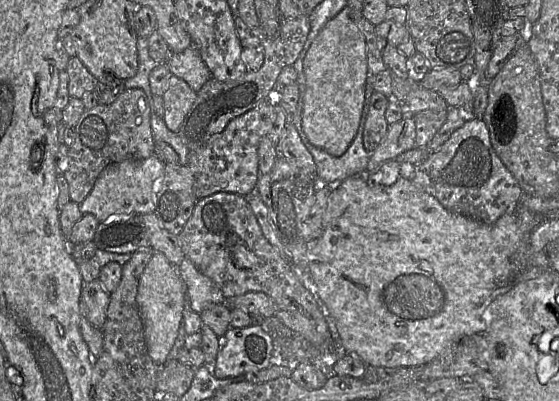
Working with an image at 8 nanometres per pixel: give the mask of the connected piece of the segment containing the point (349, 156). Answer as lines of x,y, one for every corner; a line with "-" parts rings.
368,70
368,77
365,84
365,101
358,132
347,151
340,157
332,156
309,142
302,128
304,99
302,99
302,92
300,92
299,96
301,98
298,101
293,125
302,143
314,159
318,182
326,182
326,185
331,187
332,191
346,178
366,173
370,154
365,150
363,145
363,131
368,114
369,101
374,92
374,76
373,74
369,74

